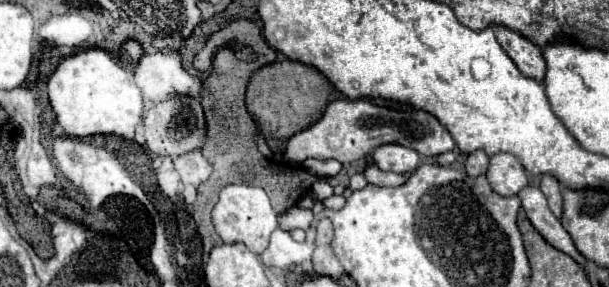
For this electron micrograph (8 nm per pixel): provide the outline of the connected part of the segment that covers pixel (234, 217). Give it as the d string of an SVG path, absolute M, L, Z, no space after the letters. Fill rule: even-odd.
M228 184L222 188L220 198L212 210L212 224L216 234L226 242L244 242L250 252L262 254L262 250L268 246L270 234L278 228L276 212L270 206L268 194L258 186L248 184Z

